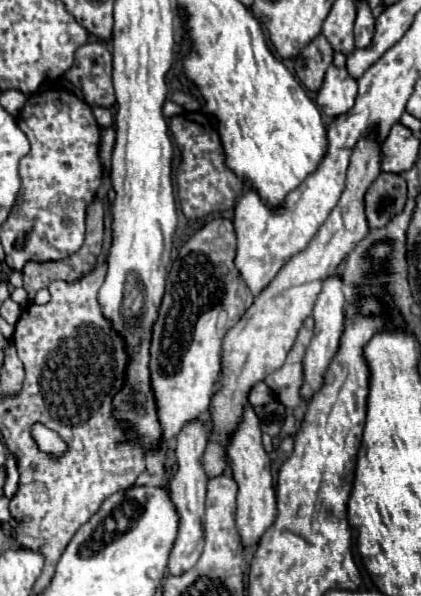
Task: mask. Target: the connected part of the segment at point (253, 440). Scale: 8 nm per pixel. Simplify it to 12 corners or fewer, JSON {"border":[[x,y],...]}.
{"border":[[255,411],[229,443],[237,531],[255,545],[277,517],[271,461]]}

